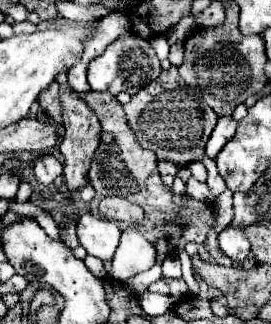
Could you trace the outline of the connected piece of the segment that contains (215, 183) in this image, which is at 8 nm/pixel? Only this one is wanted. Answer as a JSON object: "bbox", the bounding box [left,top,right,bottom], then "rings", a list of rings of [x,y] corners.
{"bbox":[201,156,227,198],"rings":[[[203,156],[201,158],[201,162],[205,164],[205,168],[207,168],[207,184],[213,192],[213,196],[217,198],[227,186],[225,186],[225,180],[219,176],[219,172],[217,172],[217,166],[215,166],[215,160],[213,158],[209,158],[209,156]]]}

